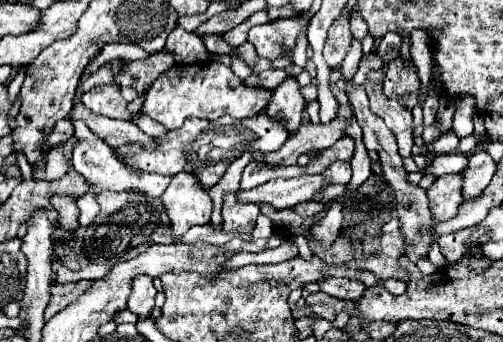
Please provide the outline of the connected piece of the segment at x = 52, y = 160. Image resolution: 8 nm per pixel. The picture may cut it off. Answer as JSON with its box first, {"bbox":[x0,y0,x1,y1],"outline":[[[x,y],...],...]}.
{"bbox":[33,135,77,181],"outline":[[[73,135],[69,141],[53,146],[47,155],[45,171],[36,172],[36,168],[33,168],[35,179],[45,181],[61,179],[65,175],[65,171],[68,171],[68,163],[77,142],[76,136]]]}

